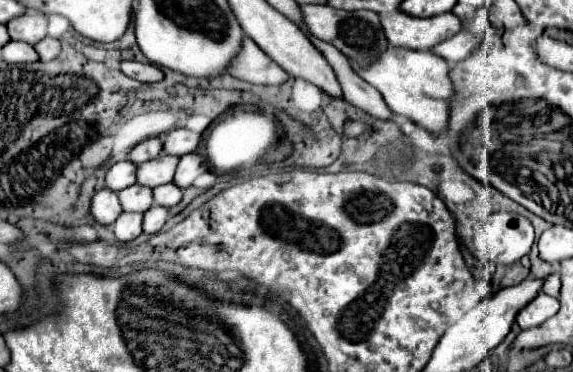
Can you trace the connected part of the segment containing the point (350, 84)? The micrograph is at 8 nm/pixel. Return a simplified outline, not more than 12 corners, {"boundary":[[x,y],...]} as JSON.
{"boundary":[[308,35],[334,67],[342,95],[378,119],[392,117],[380,91],[364,83],[330,43]]}

